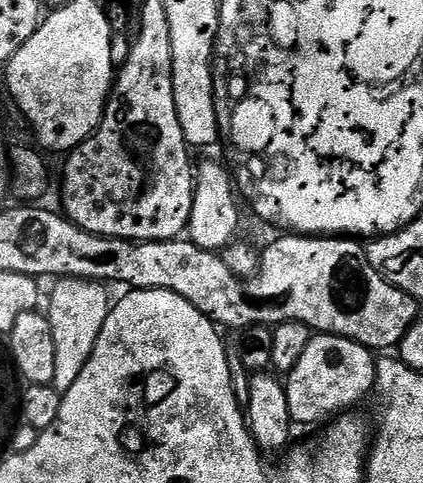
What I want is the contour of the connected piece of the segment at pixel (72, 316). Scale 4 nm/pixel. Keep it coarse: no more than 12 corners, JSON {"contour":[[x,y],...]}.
{"contour":[[64,277],[47,296],[63,393],[94,353],[110,310],[100,281]]}

